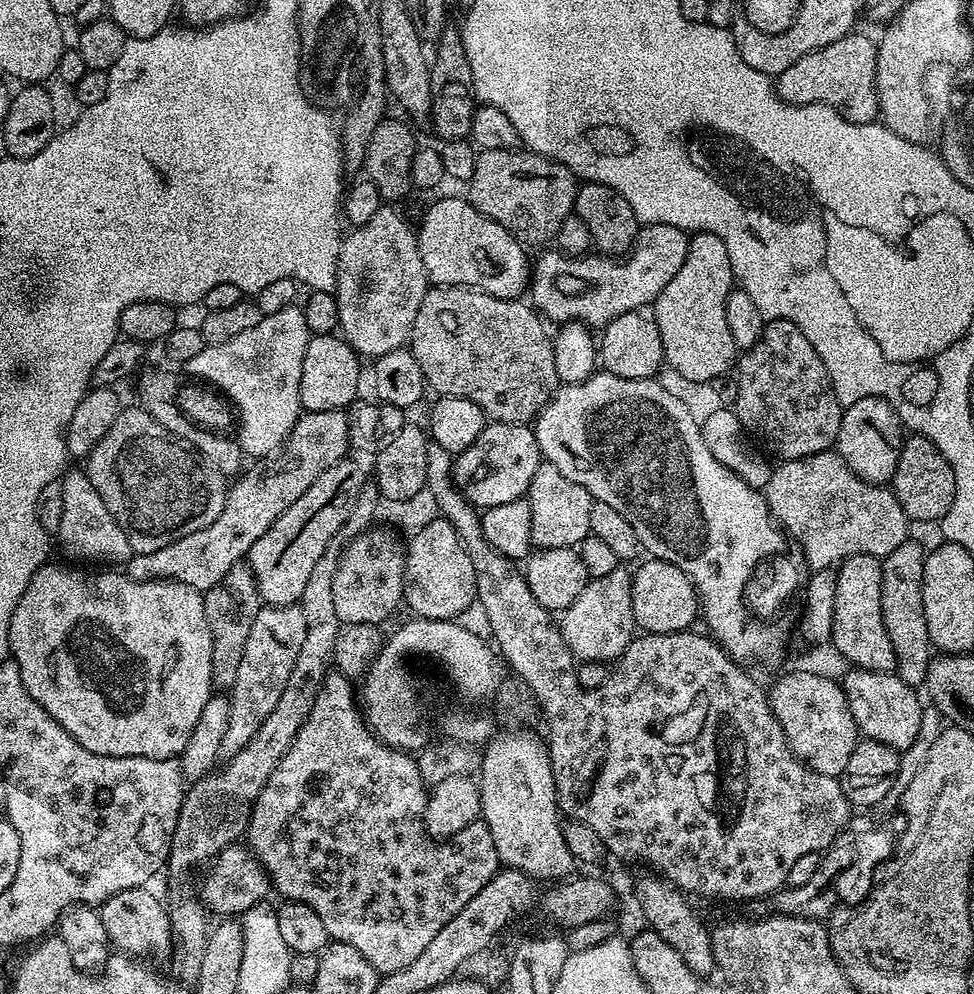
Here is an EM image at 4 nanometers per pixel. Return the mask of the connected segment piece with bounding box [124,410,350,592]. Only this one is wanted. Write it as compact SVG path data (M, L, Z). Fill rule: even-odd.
M345 411L304 412L285 441L284 453L267 459L261 467L249 467L231 483L223 510L214 522L169 541L160 550L135 553L126 562L125 573L136 581L170 579L199 592L208 591L222 580L230 567L247 557L254 542L322 473L345 459L349 450L349 422Z

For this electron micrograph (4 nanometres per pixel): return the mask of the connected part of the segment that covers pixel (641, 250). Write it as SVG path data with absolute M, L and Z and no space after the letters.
M646 224L637 231L636 240L623 258L613 258L608 254L568 256L559 250L544 252L537 260L535 257L530 268L530 303L545 321L579 321L589 329L603 329L615 316L647 309L647 304L648 307L655 305L658 294L666 290L670 278L674 278L674 274L682 270L689 239L689 233L683 232L678 226Z

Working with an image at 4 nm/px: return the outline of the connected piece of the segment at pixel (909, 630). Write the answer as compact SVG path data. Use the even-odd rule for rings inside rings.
M909 538L906 542L902 542L902 546L898 546L898 550L894 550L882 560L882 618L886 634L890 634L890 646L894 646L896 655L894 672L902 682L913 686L923 685L928 673L928 663L932 661L934 655L930 634L926 630L926 610L922 606L922 570L925 555L926 548L915 544L915 539Z

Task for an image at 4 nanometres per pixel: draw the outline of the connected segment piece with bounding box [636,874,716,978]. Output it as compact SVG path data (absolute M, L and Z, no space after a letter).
M647 874L648 876L640 876L636 880L636 896L640 899L640 912L648 919L646 922L647 927L657 932L662 936L663 941L675 950L676 953L682 958L682 962L686 962L686 966L690 966L690 970L696 976L705 978L711 977L716 968L716 959L712 950L712 934L709 925L704 925L704 920L695 912L694 909L688 905L689 897L680 889L675 888L674 885L664 879L663 876L655 874Z

